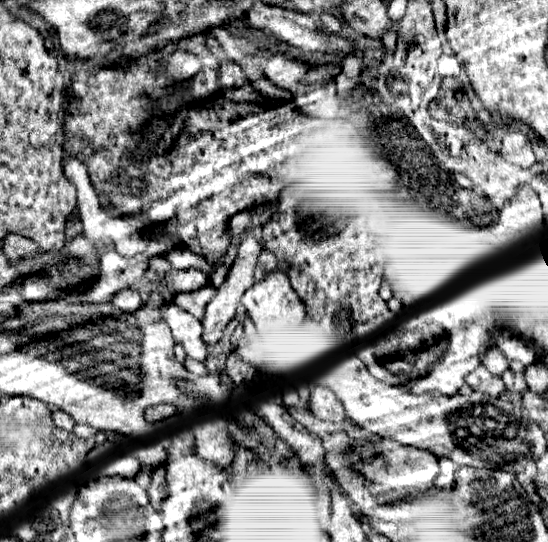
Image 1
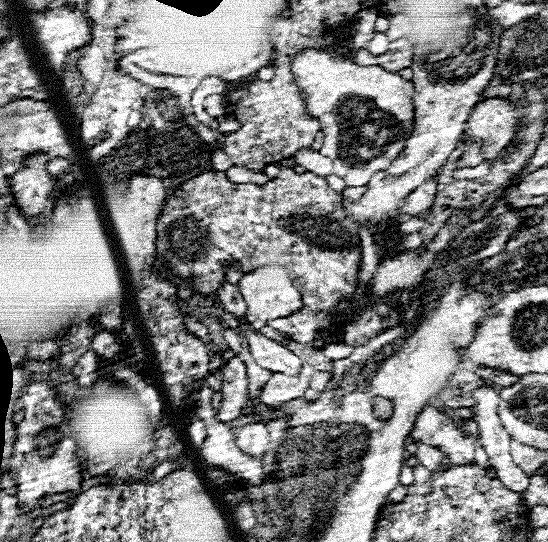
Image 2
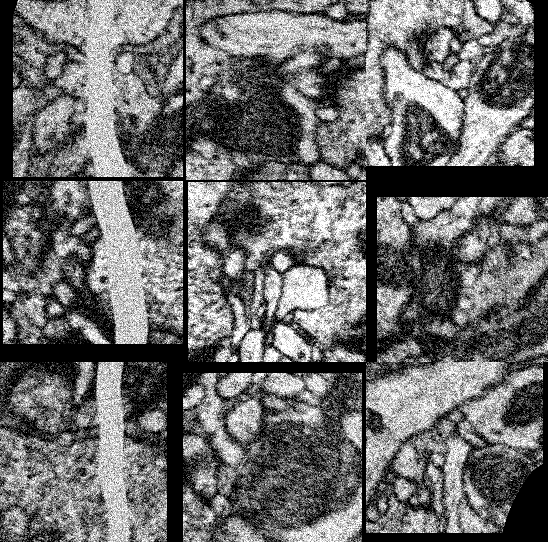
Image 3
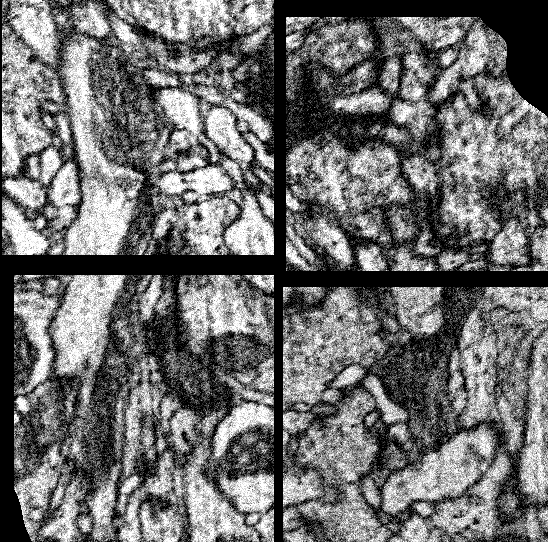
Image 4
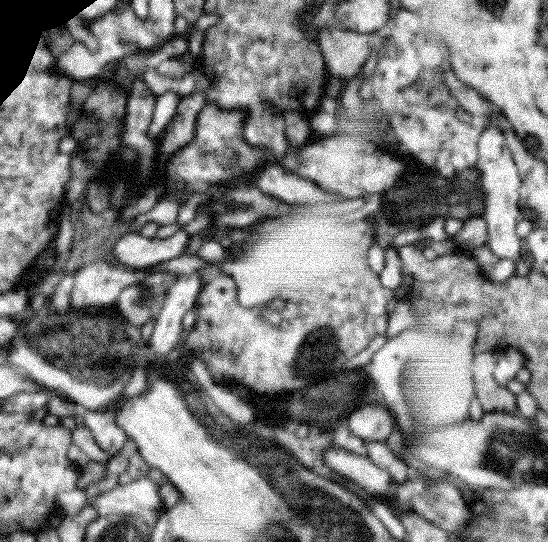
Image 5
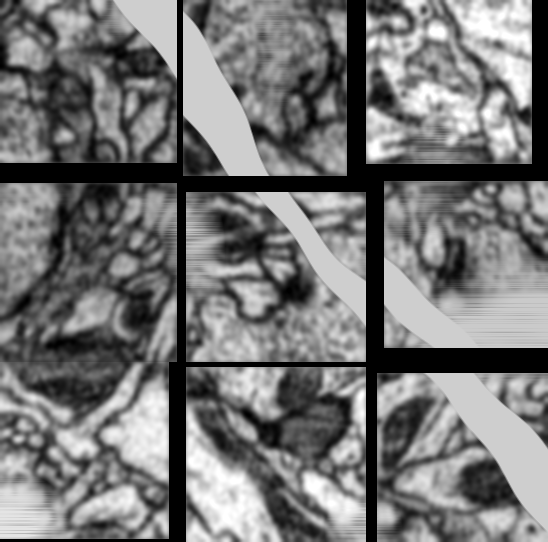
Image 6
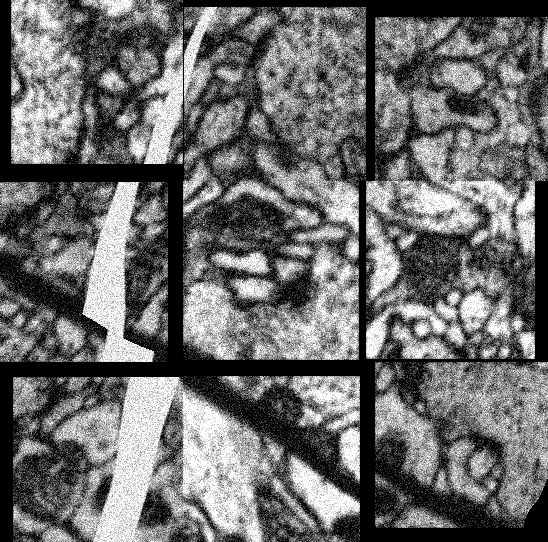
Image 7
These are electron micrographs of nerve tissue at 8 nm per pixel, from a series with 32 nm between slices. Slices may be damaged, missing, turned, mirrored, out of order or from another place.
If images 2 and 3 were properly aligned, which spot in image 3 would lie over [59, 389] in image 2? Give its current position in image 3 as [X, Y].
[9, 315]

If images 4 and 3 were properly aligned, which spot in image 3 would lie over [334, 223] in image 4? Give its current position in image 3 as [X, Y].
[220, 278]

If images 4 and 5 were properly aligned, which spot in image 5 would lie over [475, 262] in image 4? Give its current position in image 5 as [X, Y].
[340, 90]

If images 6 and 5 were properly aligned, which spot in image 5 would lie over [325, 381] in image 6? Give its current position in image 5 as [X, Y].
[342, 348]

